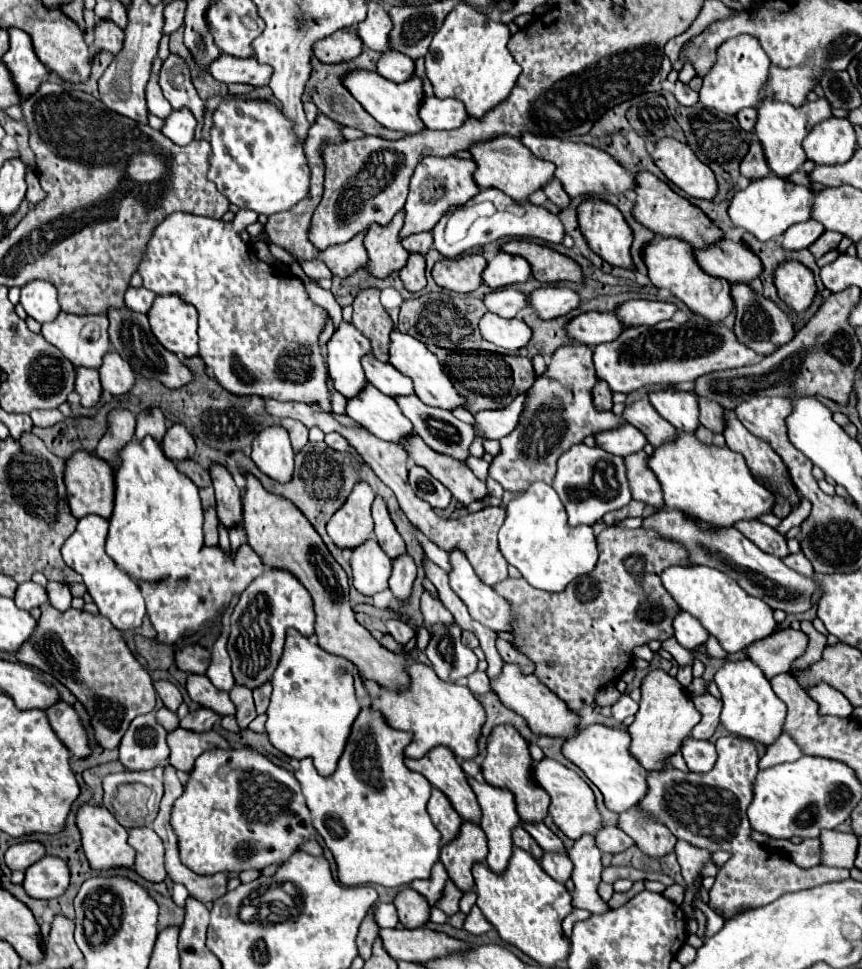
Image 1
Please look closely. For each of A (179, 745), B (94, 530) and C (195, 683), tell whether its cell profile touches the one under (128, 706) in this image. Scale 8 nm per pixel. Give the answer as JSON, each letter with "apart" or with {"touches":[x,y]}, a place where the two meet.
{"A":"apart","B":{"touches":[111,622]},"C":"apart"}

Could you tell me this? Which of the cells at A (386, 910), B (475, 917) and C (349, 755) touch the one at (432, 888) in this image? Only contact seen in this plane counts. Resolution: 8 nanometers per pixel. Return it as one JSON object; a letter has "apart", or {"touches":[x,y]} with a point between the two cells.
{"A":"apart","B":"apart","C":{"touches":[425,879]}}

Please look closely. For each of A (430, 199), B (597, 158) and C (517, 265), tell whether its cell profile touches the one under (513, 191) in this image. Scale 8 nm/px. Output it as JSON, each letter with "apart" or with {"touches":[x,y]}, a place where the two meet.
{"A":{"touches":[473,173]},"B":{"touches":[538,156]},"C":"apart"}

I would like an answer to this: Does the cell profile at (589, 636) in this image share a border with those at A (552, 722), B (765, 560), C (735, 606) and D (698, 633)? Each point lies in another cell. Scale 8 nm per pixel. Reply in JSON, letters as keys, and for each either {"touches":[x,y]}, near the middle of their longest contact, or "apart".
{"A":{"touches":[554,693]},"B":{"touches":[670,539]},"C":{"touches":[665,587]},"D":{"touches":[673,621]}}

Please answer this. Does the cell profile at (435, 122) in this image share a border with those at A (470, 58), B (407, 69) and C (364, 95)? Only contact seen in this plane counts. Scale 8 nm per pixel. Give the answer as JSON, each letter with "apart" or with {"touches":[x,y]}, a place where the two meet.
{"A":{"touches":[457,100]},"B":"apart","C":{"touches":[419,116]}}

